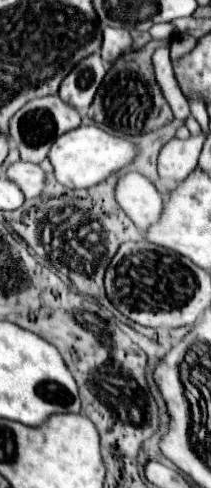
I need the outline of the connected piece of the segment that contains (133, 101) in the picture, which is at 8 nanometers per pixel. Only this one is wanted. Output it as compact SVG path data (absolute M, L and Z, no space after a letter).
M170 39L150 41L140 49L132 49L132 51L126 51L124 55L120 55L110 65L92 105L88 109L88 117L102 129L120 131L120 133L128 133L128 135L148 133L148 131L154 131L154 129L170 123L174 117L172 117L170 105L168 105L158 81L156 81L154 67L152 67L152 55L154 55L156 47L170 47L170 45L172 45Z

